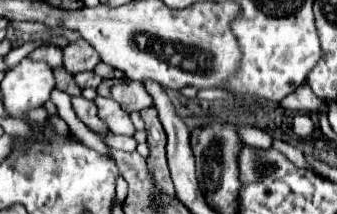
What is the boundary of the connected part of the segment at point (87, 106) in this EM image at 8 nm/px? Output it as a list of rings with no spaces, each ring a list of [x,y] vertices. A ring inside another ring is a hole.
[[[73,97],[73,109],[77,113],[77,117],[93,131],[93,133],[99,133],[99,135],[107,135],[109,133],[109,127],[105,125],[103,119],[99,119],[97,115],[97,107],[93,101],[87,101],[83,97]]]

